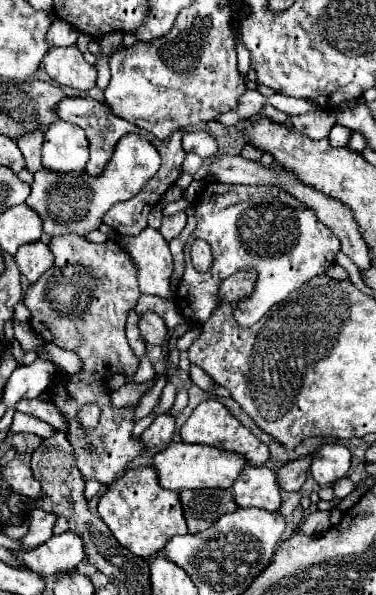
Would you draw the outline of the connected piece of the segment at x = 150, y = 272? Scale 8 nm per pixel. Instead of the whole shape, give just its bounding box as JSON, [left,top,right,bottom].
[113,228,175,298]

